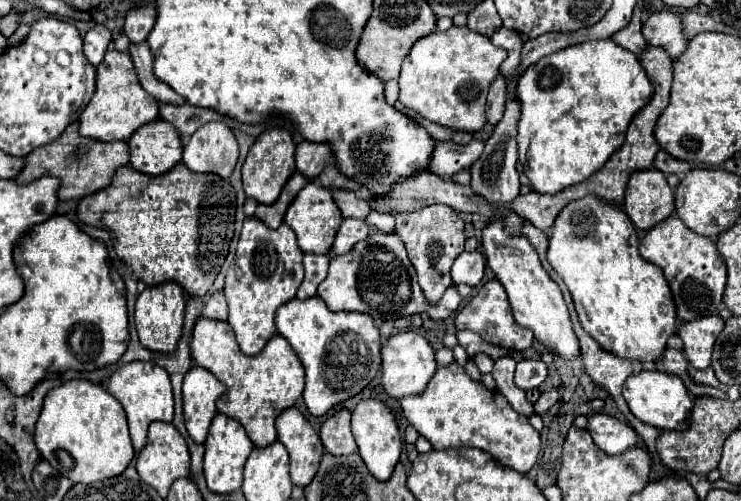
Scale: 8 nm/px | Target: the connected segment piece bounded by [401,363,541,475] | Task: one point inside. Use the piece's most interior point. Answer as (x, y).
(456, 411)

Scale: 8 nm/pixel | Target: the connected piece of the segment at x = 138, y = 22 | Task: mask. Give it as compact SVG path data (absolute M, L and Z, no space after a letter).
M143 3L139 7L133 7L125 15L125 35L129 37L131 43L143 43L149 35L149 31L155 25L155 5L153 3Z

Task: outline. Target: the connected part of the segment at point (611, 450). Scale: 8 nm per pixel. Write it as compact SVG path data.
M591 413L587 417L587 431L595 445L609 455L619 455L631 445L637 445L637 433L627 423L607 413Z

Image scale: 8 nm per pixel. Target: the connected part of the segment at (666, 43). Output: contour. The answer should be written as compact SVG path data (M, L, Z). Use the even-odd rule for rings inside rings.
M661 10L652 14L641 29L649 45L661 47L671 59L677 59L687 49L687 39L681 27L681 13Z

